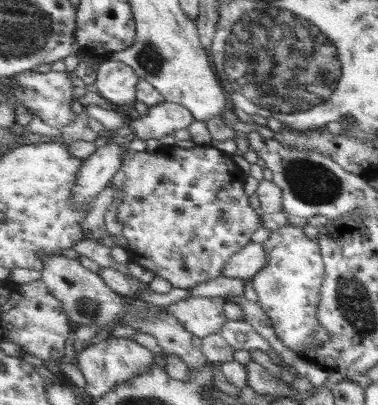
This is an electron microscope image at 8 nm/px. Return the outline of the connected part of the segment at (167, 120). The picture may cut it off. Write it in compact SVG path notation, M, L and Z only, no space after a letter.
M170 101L149 107L149 113L130 122L132 136L143 140L164 138L174 134L176 130L190 128L197 120L195 113L187 106Z

